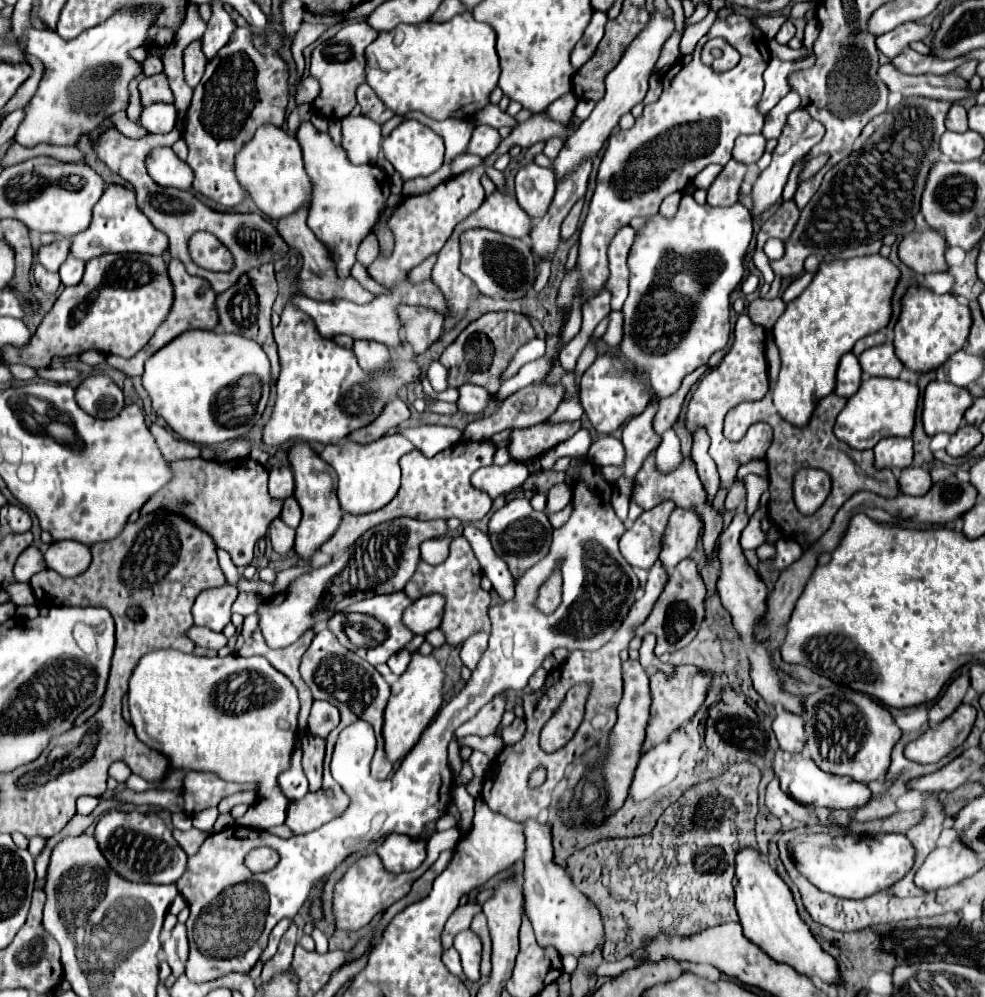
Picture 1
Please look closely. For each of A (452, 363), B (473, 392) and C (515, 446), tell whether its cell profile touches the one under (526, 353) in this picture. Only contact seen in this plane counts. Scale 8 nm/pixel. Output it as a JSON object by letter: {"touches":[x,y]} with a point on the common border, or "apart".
{"A":{"touches":[513,357]},"B":"apart","C":"apart"}

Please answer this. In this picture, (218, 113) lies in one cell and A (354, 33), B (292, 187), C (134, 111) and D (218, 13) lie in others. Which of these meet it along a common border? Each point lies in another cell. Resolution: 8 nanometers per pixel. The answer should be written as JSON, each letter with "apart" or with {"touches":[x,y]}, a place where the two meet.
{"A":"apart","B":{"touches":[241,150]},"C":"apart","D":{"touches":[224,45]}}

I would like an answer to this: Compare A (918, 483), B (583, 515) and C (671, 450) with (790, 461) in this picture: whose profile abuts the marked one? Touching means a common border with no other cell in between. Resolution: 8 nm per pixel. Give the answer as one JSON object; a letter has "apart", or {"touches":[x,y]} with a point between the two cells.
{"A":{"touches":[897,482]},"B":"apart","C":"apart"}

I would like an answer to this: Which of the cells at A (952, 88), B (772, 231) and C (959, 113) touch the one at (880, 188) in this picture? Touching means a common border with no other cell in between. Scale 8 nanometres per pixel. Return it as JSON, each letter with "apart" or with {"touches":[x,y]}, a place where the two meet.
{"A":{"touches":[928,98]},"B":{"touches":[794,227]},"C":{"touches":[945,116]}}

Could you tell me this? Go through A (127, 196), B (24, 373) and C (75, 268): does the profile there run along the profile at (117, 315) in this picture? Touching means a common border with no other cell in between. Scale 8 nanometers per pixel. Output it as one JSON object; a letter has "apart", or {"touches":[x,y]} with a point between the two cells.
{"A":{"touches":[123,252]},"B":{"touches":[25,365]},"C":{"touches":[81,278]}}

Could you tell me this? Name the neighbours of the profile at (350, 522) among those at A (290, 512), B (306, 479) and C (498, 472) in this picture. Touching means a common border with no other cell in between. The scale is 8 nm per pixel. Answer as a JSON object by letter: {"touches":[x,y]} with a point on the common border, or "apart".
{"A":"apart","B":{"touches":[335,530]},"C":{"touches":[476,487]}}

